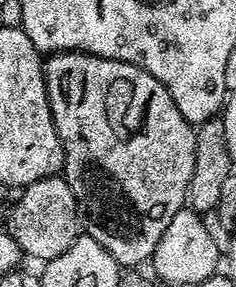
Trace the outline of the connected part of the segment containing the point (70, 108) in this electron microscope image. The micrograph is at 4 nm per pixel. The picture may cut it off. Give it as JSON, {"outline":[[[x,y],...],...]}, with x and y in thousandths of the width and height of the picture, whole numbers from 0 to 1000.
{"outline":[[[263,174],[254,188],[212,188],[186,206],[191,223],[191,303],[208,338],[208,373],[216,404],[233,418],[233,460],[258,491],[258,526],[275,547],[267,582],[267,617],[297,645],[301,669],[326,700],[326,742],[335,749],[339,784],[356,812],[381,815],[470,892],[487,902],[500,927],[517,934],[581,934],[593,913],[627,916],[644,902],[653,868],[674,843],[674,822],[725,780],[725,767],[784,718],[784,672],[792,669],[792,638],[809,627],[809,599],[826,599],[826,488],[835,460],[822,429],[797,425],[742,376],[742,348],[725,348],[725,321],[657,279],[606,237],[572,223],[538,223],[504,209],[466,202],[424,202],[398,188],[356,188],[343,174]]]}

